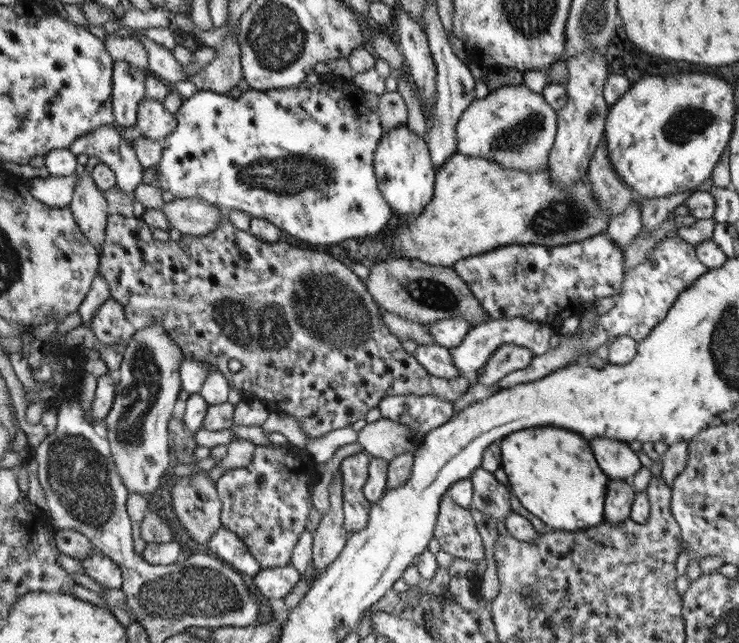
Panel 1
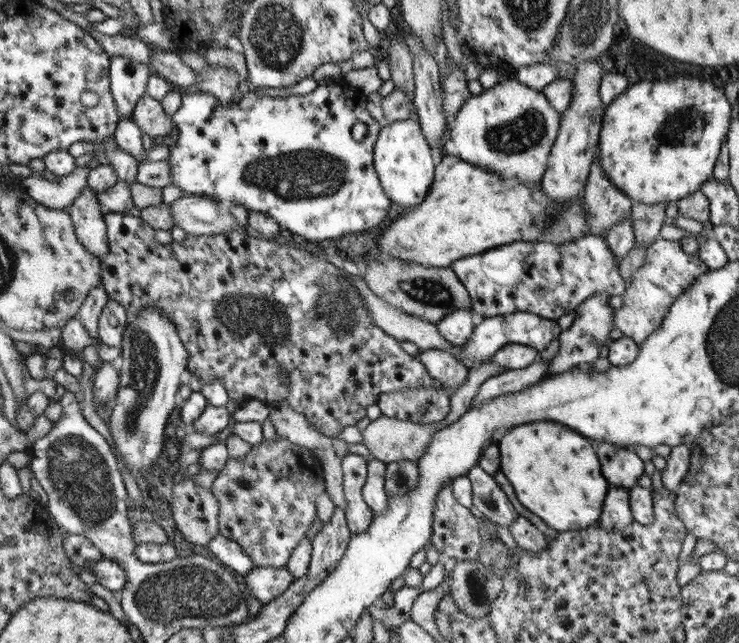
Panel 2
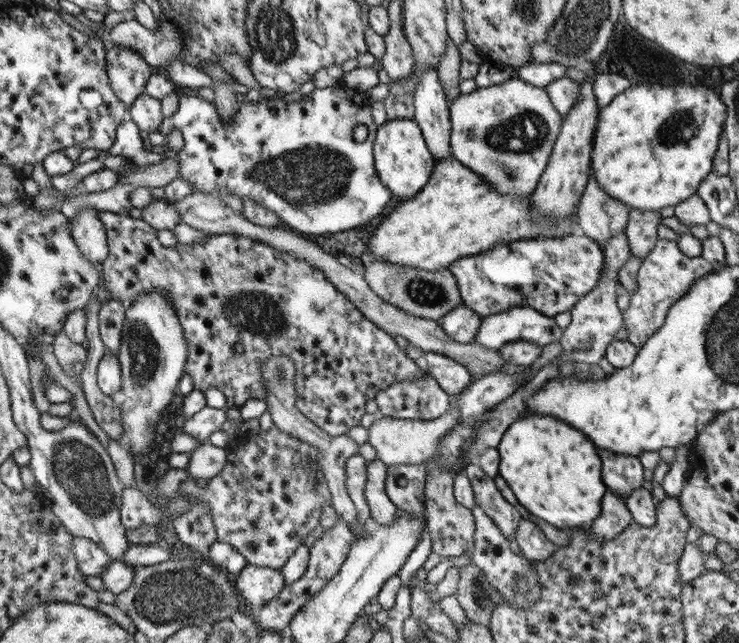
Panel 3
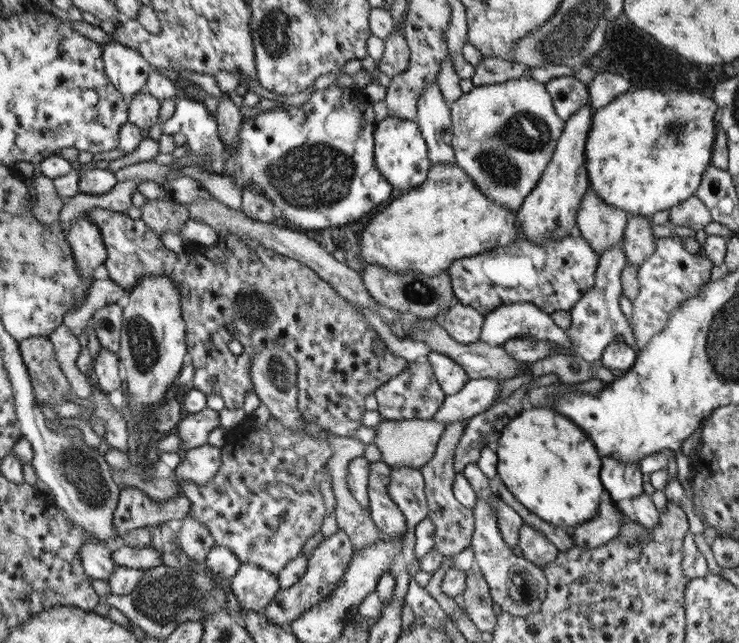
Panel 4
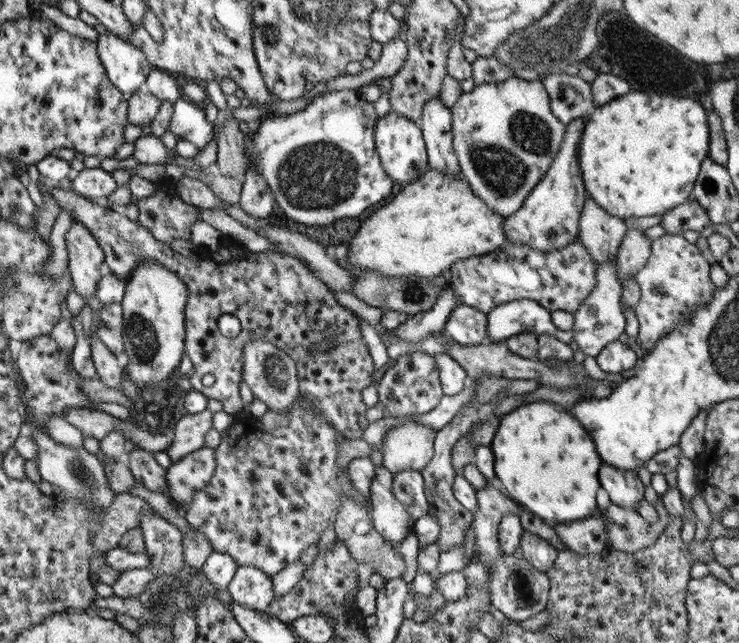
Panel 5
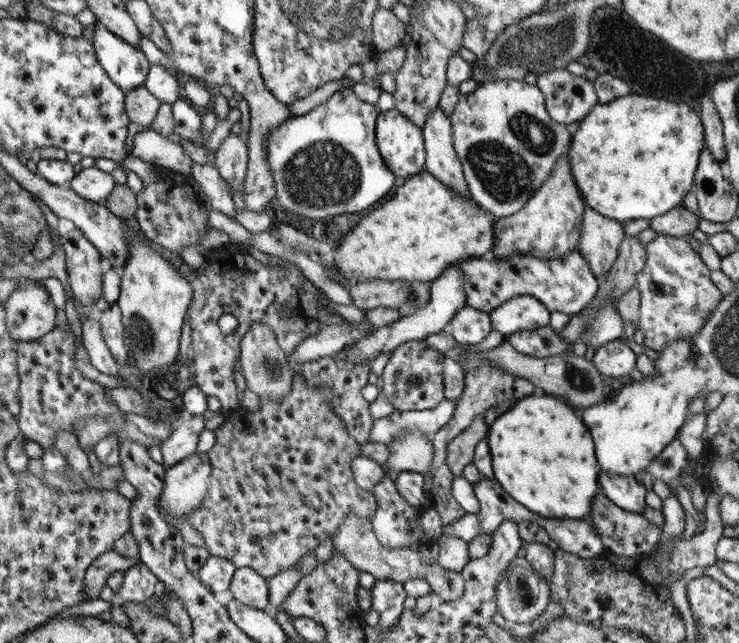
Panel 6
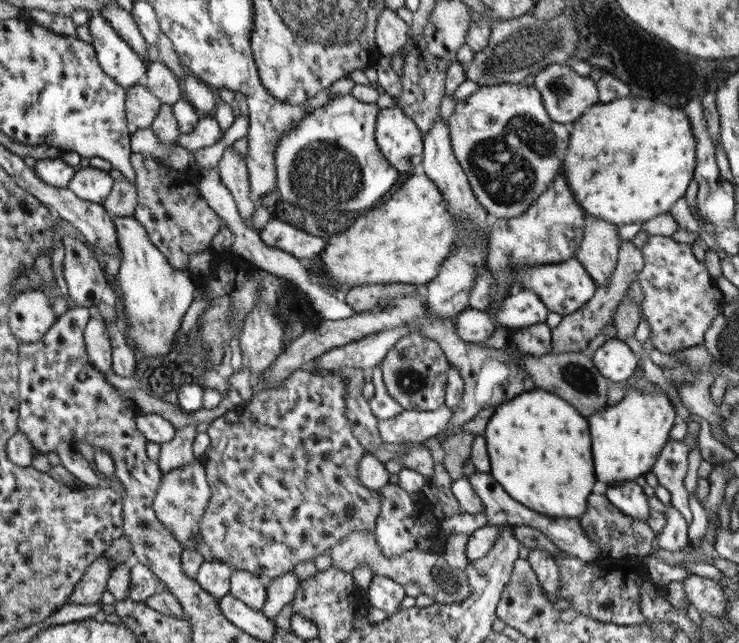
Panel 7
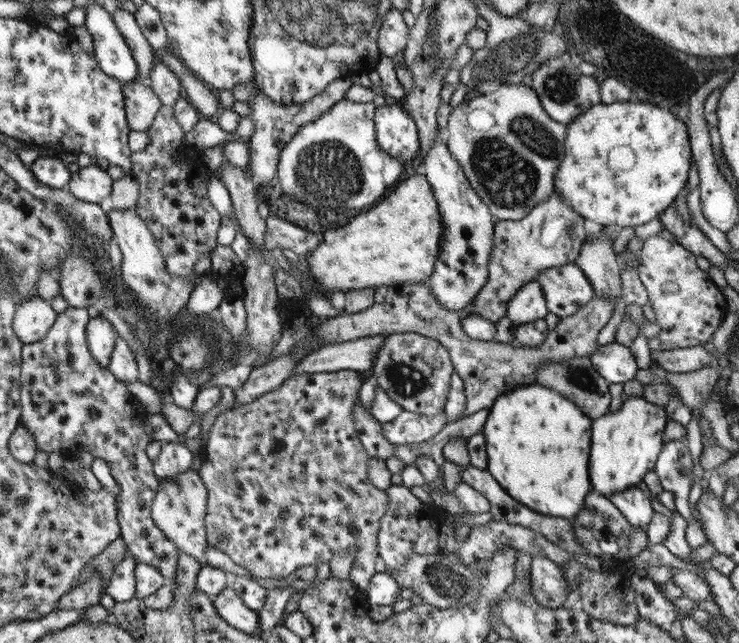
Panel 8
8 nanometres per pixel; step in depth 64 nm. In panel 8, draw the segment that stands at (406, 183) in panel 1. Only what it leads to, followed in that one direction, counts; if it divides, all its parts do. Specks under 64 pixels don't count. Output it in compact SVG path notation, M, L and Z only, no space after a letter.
M387 102L374 112L375 139L390 156L410 162L420 150L419 134L413 118L398 102Z

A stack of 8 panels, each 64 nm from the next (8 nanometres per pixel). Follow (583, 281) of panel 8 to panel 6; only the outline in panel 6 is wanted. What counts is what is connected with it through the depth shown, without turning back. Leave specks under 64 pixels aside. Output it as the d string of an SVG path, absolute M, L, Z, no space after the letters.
M578 250L560 257L538 257L532 253L475 257L460 263L460 270L464 276L466 304L485 313L514 296L528 294L540 300L550 312L578 314L594 299L600 283Z

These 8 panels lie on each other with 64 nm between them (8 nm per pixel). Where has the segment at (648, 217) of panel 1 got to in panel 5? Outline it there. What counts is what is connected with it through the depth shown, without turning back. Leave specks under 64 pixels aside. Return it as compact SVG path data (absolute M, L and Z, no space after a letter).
M627 228L615 260L618 261L618 279L624 284L624 279L635 274L644 267L650 256L650 238L646 237L642 228Z

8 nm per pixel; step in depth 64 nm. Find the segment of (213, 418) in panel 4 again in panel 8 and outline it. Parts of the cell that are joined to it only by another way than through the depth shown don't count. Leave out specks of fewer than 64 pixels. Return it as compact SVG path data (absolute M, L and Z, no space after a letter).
M179 436L176 442L162 444L162 451L155 459L155 474L160 482L169 482L178 474L191 469L194 455L186 446L186 436Z

